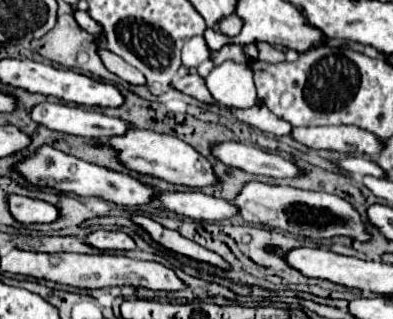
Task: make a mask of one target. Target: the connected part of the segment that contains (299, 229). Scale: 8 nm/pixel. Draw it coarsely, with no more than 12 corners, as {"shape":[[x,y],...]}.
{"shape":[[250,181],[240,217],[306,239],[370,235],[342,197]]}

